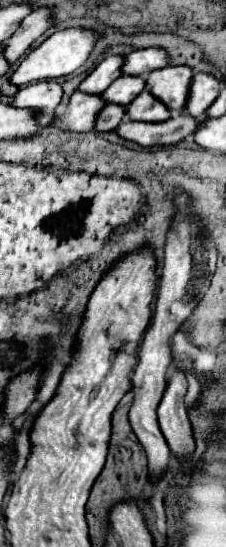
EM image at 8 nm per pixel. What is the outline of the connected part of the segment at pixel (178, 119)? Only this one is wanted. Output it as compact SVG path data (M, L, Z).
M174 116L166 122L122 122L114 132L138 146L172 146L194 132L196 120L190 116Z

